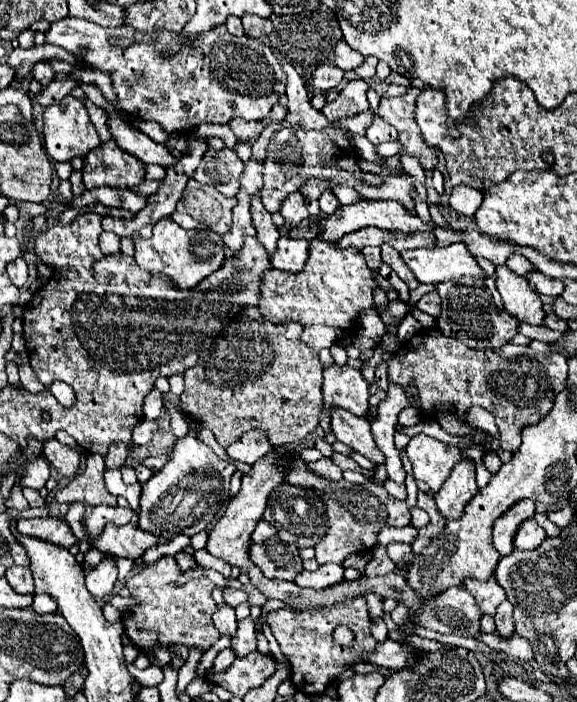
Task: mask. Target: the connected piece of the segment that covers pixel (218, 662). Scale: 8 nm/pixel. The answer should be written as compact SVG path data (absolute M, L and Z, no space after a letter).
M226 648L226 650L222 650L222 652L216 656L216 660L214 660L214 670L220 672L220 670L228 668L232 662L234 662L234 652L232 652L230 648Z

